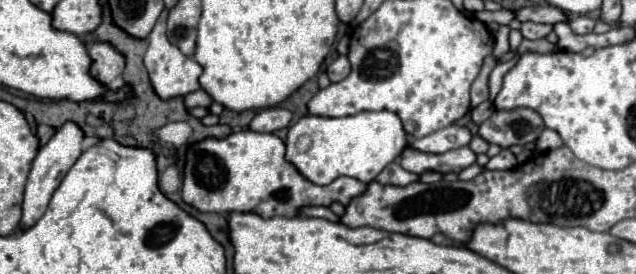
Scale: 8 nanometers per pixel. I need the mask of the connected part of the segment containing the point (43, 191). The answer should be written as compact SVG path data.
M66 122L62 124L56 134L40 148L38 156L32 162L32 170L28 174L28 182L26 182L26 192L24 192L24 204L22 204L22 228L30 228L30 224L36 224L42 216L42 212L46 212L46 204L50 202L50 196L54 194L54 190L58 188L58 184L62 182L62 178L66 176L66 172L70 170L70 166L78 160L78 156L82 154L82 140L84 140L84 132L80 130L78 124L74 122Z

